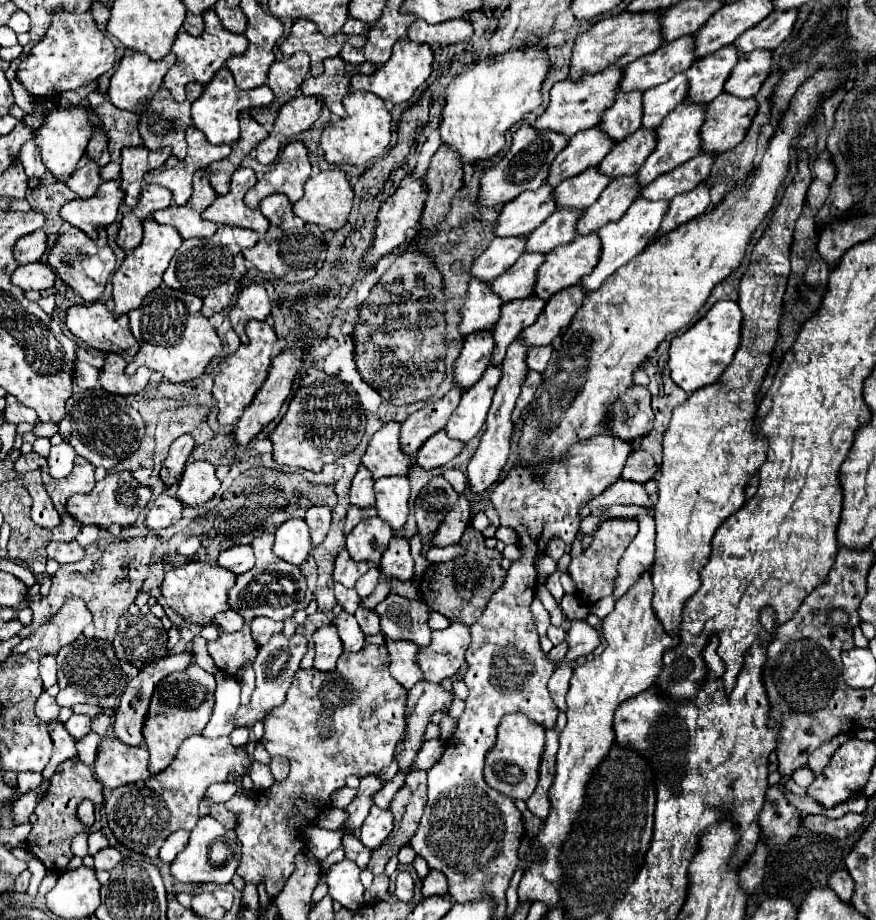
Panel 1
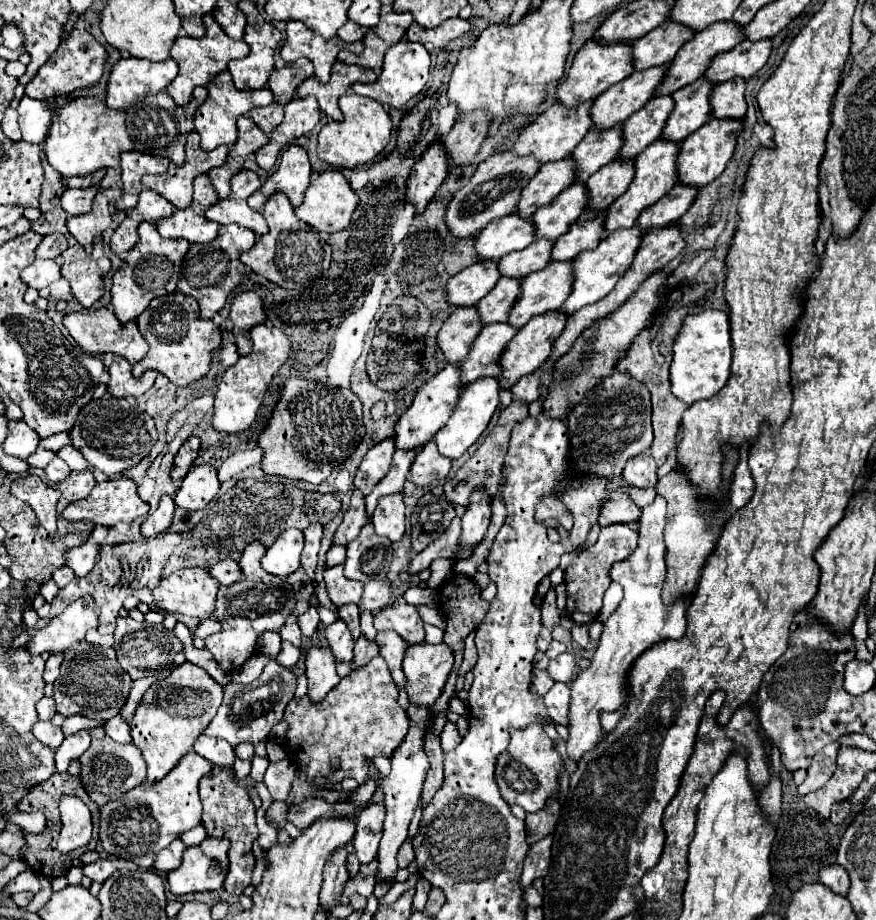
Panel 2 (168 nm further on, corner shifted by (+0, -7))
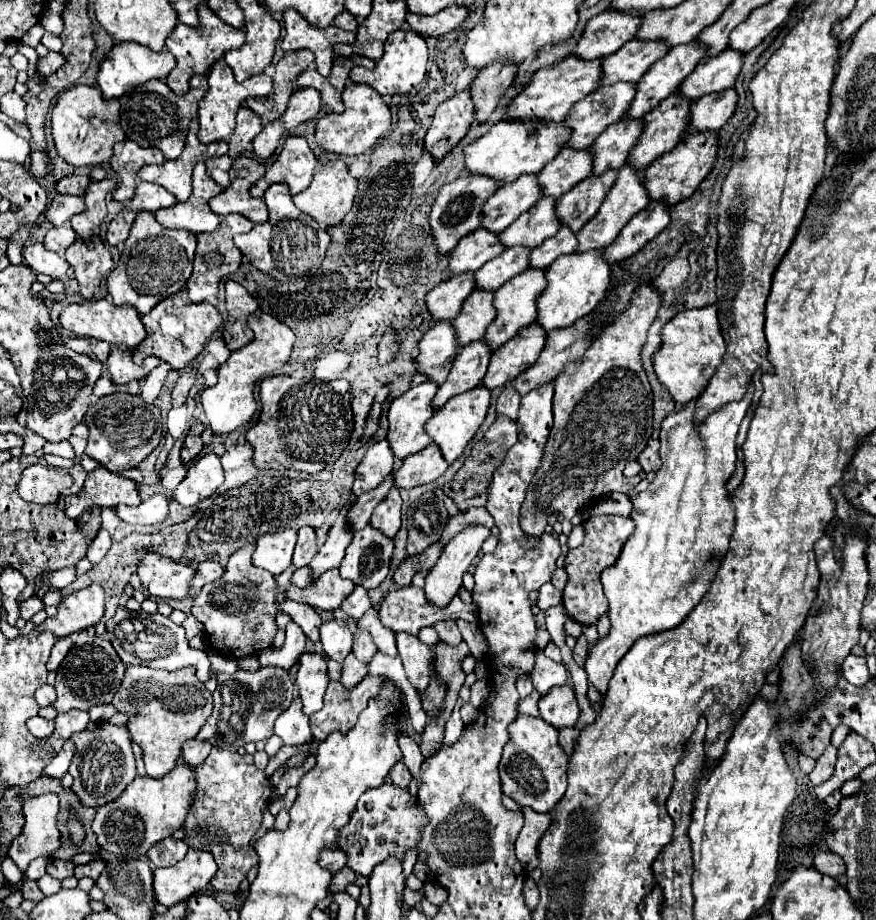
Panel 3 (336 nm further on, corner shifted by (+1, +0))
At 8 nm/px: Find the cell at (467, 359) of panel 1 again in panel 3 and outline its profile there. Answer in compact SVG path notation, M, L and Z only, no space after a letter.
M429 381L409 389L407 393L403 393L401 397L397 397L391 407L389 407L389 431L387 431L387 441L389 447L393 451L393 455L397 459L405 459L409 455L419 453L421 449L425 449L431 441L429 435L425 433L425 423L433 417L433 407L431 407L431 399L437 393L437 385L429 385Z

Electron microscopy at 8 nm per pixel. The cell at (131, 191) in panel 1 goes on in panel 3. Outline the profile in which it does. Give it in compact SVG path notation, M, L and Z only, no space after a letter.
M125 139L121 143L115 145L115 155L111 157L111 169L119 175L121 183L117 189L117 199L119 201L127 201L133 197L135 187L137 187L137 171L143 165L151 165L151 163L163 163L165 157L159 149L151 149L151 147L139 147L137 143Z

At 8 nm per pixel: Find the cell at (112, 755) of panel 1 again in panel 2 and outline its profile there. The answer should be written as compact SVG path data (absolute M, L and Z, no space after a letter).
M108 736L102 740L92 740L90 748L80 756L80 762L82 786L98 806L108 804L110 800L118 800L124 792L140 786L146 780L146 762L142 752L134 744L120 744Z

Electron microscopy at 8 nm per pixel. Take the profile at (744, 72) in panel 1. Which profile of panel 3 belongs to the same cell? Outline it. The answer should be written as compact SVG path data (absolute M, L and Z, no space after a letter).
M727 89L725 93L711 93L709 97L701 97L699 101L693 101L689 109L689 121L687 127L697 133L707 131L719 131L727 119L733 115L737 107L737 93L735 89Z

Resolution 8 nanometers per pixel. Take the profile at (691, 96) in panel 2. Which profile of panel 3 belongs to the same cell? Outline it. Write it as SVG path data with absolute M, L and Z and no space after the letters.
M669 95L661 105L643 115L643 133L635 147L629 151L627 163L635 171L643 171L663 153L671 151L685 133L685 119L691 101L681 101L681 97Z

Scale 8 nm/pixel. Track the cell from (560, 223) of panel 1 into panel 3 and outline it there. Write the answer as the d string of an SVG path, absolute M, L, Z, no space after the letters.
M521 247L505 249L499 257L487 261L485 267L477 269L475 287L481 291L497 291L505 281L527 269L525 261L529 261L529 253L531 249L521 249Z

